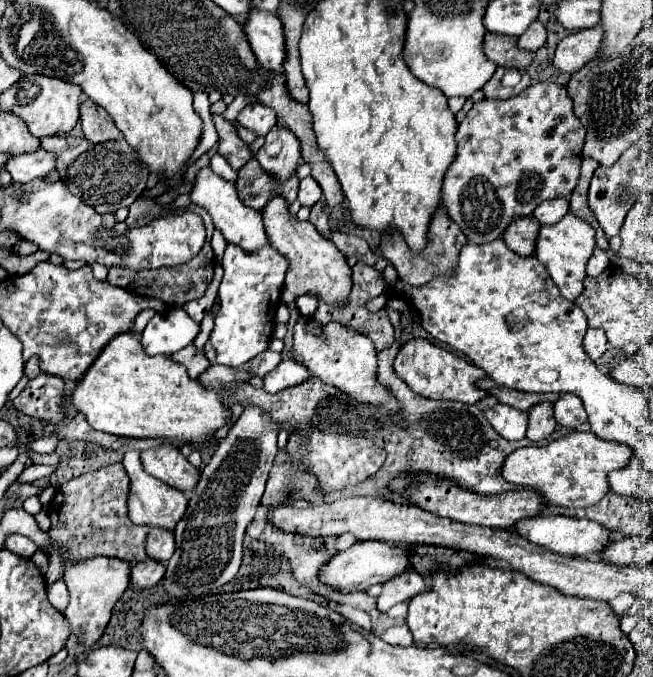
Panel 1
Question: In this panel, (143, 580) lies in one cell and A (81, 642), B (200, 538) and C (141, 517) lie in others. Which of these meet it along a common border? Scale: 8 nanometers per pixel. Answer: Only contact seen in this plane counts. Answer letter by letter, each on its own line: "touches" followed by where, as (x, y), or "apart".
A: touches (129, 575)
B: touches (164, 571)
C: apart

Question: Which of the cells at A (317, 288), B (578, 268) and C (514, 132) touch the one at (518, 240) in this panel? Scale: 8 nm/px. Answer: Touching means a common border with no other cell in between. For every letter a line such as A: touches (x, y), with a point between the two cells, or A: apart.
A: apart
B: touches (535, 239)
C: touches (512, 219)

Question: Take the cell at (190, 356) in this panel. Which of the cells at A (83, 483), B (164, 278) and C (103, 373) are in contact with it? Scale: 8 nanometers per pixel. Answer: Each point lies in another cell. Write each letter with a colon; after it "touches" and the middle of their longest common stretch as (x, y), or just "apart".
A: apart
B: apart
C: touches (183, 367)

